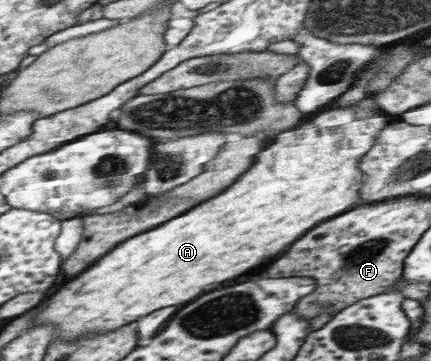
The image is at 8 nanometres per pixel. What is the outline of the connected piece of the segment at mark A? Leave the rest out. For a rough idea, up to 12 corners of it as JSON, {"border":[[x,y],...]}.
{"border":[[395,117],[279,133],[231,189],[107,253],[35,323],[185,305],[359,205]]}

